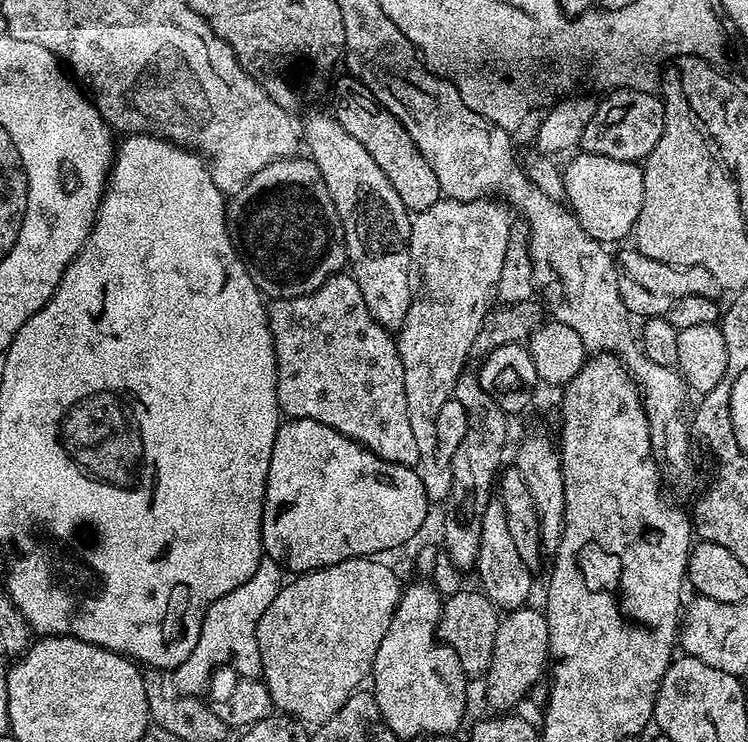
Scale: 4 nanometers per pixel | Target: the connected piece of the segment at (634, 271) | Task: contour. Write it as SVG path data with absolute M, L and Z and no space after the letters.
M628 246L628 249L618 256L616 277L622 302L633 317L663 317L680 299L686 298L688 295L701 295L702 298L714 301L719 301L720 295L722 295L718 278L714 278L714 274L710 274L710 270L702 270L702 266L675 268L673 264L646 258L646 254L637 252L632 246Z

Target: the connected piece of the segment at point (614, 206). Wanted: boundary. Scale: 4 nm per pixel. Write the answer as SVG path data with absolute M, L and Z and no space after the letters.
M581 151L567 165L563 165L565 201L576 221L599 244L612 246L615 240L633 235L636 219L642 210L644 170L639 163L615 160Z

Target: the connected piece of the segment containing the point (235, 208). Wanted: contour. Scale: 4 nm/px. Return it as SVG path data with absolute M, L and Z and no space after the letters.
M293 154L262 166L262 170L254 173L226 200L228 230L243 259L250 265L253 282L268 298L292 298L313 292L348 262L344 231L334 206L334 198L330 198L330 190L326 190L326 182L311 159L299 160L298 157Z

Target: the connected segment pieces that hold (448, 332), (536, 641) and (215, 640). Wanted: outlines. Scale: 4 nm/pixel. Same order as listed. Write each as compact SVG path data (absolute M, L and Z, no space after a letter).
M484 197L476 200L450 200L442 198L434 206L430 206L429 210L417 213L412 220L411 230L411 256L412 267L414 269L415 279L418 281L418 291L413 295L412 305L404 319L404 325L398 329L398 347L400 350L400 357L402 358L402 366L404 367L404 385L406 386L406 410L410 414L410 430L414 430L414 442L418 442L418 454L420 459L418 461L418 471L420 474L420 481L422 482L429 501L440 502L447 501L450 494L450 478L452 477L451 463L444 462L440 464L440 428L436 423L440 420L440 411L444 408L444 403L447 400L453 399L452 391L458 382L460 373L465 371L466 365L470 360L470 346L473 345L473 339L477 337L479 326L482 324L484 315L489 312L490 303L488 299L493 299L494 289L498 280L498 274L502 270L502 258L505 257L506 242L512 235L512 229L508 222L508 216L504 210L505 205L494 198Z
M529 606L515 607L505 611L500 617L498 634L494 638L494 654L490 658L490 666L486 673L488 680L488 704L493 713L508 714L524 695L533 691L546 672L550 660L548 643L550 630L548 618L543 611Z
M261 559L258 570L250 574L242 586L230 590L218 602L210 606L206 618L202 622L202 634L198 638L198 646L190 654L186 663L171 673L172 680L176 683L175 691L185 696L199 697L208 688L208 679L212 671L219 664L232 664L232 668L244 678L256 678L261 675L260 643L256 637L256 631L260 625L262 614L266 614L266 608L274 598L278 598L280 589L286 583L286 572L275 560Z

